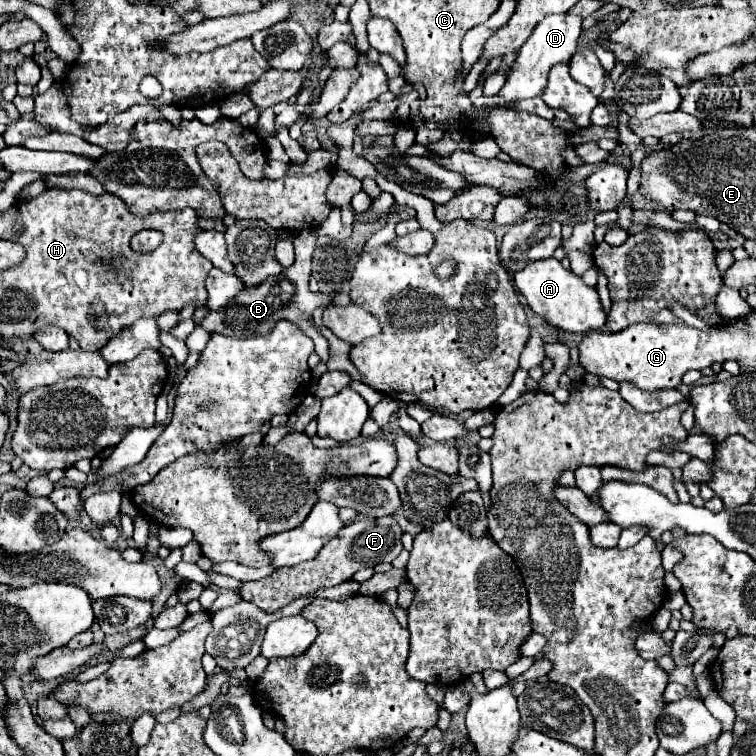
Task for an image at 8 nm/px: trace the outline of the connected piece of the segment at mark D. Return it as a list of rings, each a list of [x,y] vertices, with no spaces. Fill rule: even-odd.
[[[561,13],[561,15],[547,15],[531,33],[531,37],[527,39],[527,43],[519,49],[517,59],[513,63],[513,69],[509,73],[507,83],[503,85],[503,89],[499,91],[499,95],[503,95],[503,99],[507,103],[513,103],[517,99],[527,99],[527,97],[537,97],[543,93],[545,85],[547,85],[547,73],[553,65],[565,61],[569,63],[571,55],[577,49],[577,39],[581,35],[581,21],[583,17],[573,15],[573,13]]]

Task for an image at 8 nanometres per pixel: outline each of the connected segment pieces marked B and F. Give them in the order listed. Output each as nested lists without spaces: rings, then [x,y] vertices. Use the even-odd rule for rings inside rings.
[[[301,231],[293,237],[293,245],[295,251],[295,263],[283,271],[281,275],[269,277],[265,279],[261,285],[251,287],[251,289],[243,289],[239,291],[231,303],[227,303],[225,307],[211,311],[203,321],[201,327],[207,329],[209,333],[221,333],[227,337],[257,337],[257,335],[265,335],[269,333],[277,321],[287,319],[295,325],[299,325],[315,343],[315,353],[327,361],[329,357],[329,345],[327,339],[319,333],[317,327],[311,325],[313,319],[313,311],[317,307],[329,307],[331,305],[331,295],[323,295],[323,293],[313,293],[309,289],[309,278],[311,274],[312,255],[315,251],[315,239],[317,239],[317,231]]]
[[[393,517],[353,521],[353,523],[345,525],[345,529],[341,529],[341,533],[337,537],[333,537],[319,551],[319,555],[313,561],[299,563],[295,567],[281,567],[265,579],[243,583],[241,597],[245,601],[255,603],[265,613],[275,613],[295,599],[311,597],[319,589],[337,587],[337,585],[349,581],[363,567],[375,567],[379,563],[391,563],[403,549],[401,537],[403,537],[403,531]]]

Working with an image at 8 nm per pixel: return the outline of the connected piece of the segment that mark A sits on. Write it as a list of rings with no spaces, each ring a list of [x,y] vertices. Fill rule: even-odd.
[[[555,257],[527,263],[521,271],[515,273],[513,281],[517,291],[527,299],[527,305],[557,329],[567,333],[589,333],[603,329],[607,315],[601,307],[595,287],[585,285],[581,277],[567,271]]]

